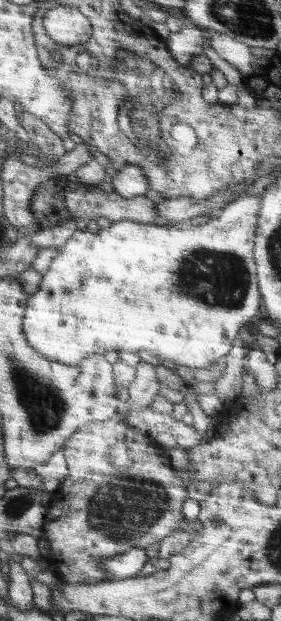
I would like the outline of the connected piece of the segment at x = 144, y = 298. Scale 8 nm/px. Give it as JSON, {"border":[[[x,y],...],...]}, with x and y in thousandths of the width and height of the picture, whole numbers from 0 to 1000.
{"border":[[[868,311],[847,320],[822,324],[772,340],[730,362],[690,366],[665,359],[637,362],[562,362],[548,359],[495,359],[470,354],[402,359],[391,367],[327,375],[327,372],[278,372],[242,391],[214,401],[192,414],[174,436],[157,443],[142,465],[110,478],[85,531],[121,560],[157,567],[181,580],[278,591],[310,573],[374,570],[377,565],[505,565],[505,581],[573,588],[577,580],[626,588],[701,594],[747,593],[776,578],[808,576],[840,539],[854,536],[861,523],[883,520],[925,501],[925,459],[911,459],[915,430],[904,430],[897,401],[911,401],[915,353],[929,340],[929,324],[918,314]]]}

